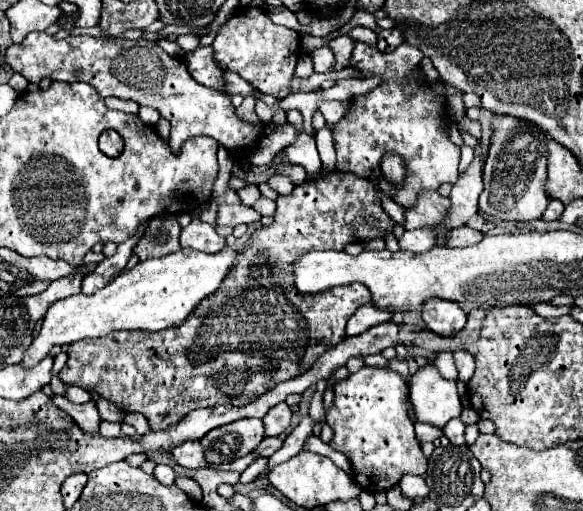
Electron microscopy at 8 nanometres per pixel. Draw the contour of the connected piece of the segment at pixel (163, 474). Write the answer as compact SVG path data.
M158 464L158 466L156 466L156 472L154 472L154 478L156 478L158 482L170 486L170 484L174 484L176 472L174 472L174 468L168 466L168 464Z

